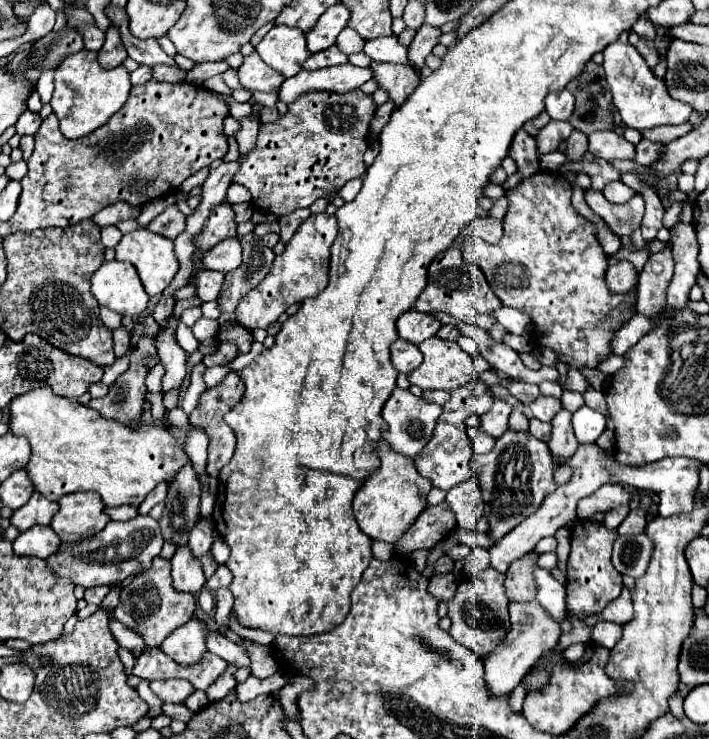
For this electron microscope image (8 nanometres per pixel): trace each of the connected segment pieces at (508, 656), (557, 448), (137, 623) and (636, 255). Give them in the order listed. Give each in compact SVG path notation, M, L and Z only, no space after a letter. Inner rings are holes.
M537 600L531 602L511 602L509 604L511 614L511 630L507 638L497 646L483 662L485 662L485 680L493 696L509 694L533 668L533 664L547 652L553 650L561 636L561 624L551 618L543 606L539 606Z
M561 410L551 422L553 432L551 432L551 440L547 446L549 446L549 452L553 456L555 468L559 468L561 462L567 462L579 446L575 434L573 434L573 428L571 428L571 416L573 416L571 412Z
M155 558L153 566L145 574L135 576L135 580L121 590L121 600L113 610L113 616L125 626L129 626L129 620L133 620L131 628L145 640L145 646L159 648L175 628L183 626L195 614L195 608L197 602L193 594L177 594L173 590L171 562L163 558Z
M621 248L616 254L609 256L608 265L611 266L611 264L615 264L615 262L618 262L621 259L626 259L633 263L635 268L640 272L650 255L651 252L648 249L639 252L632 252Z

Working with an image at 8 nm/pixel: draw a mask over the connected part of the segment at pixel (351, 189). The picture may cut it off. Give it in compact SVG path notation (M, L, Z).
M355 178L350 180L345 184L345 186L343 186L343 188L341 188L339 191L339 196L345 202L351 202L360 191L362 183L362 178Z

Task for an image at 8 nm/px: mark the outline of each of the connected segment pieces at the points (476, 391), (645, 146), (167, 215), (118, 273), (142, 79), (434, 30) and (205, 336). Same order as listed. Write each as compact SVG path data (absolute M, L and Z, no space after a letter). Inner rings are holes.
M477 376L471 378L467 384L455 388L455 390L425 390L423 398L431 400L435 404L441 404L443 406L443 414L439 416L439 422L435 426L433 438L429 440L429 444L425 446L421 456L415 458L415 468L417 468L417 472L421 476L429 478L435 488L449 490L455 484L471 478L469 458L473 454L473 448L469 446L465 420L467 420L469 414L485 414L491 408L495 398L493 398L489 386L481 378L477 378Z
M641 140L635 148L637 148L637 164L651 164L657 160L659 152L661 152L661 142L651 142L651 140Z
M173 204L165 212L161 212L147 228L151 232L157 232L161 236L167 236L167 238L175 240L185 230L185 220L187 220L187 216Z
M105 262L91 278L91 292L97 302L121 316L137 316L147 308L147 292L129 262Z
M140 65L137 70L130 73L132 85L144 84L152 78L152 67Z
M423 24L417 30L417 34L415 34L415 38L413 38L411 46L409 46L409 60L413 62L413 66L421 68L425 64L425 58L431 54L433 46L437 46L441 34L443 34L441 28L429 26L429 24Z
M199 318L195 322L195 326L193 326L193 334L195 334L195 338L199 342L213 338L217 334L217 330L219 330L219 322L217 320L209 320L209 318Z

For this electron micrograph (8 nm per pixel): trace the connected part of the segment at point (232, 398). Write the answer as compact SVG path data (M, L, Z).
M229 370L227 376L221 380L219 386L207 388L207 390L201 394L197 408L195 408L193 414L189 416L189 422L191 422L195 428L203 428L205 434L207 434L207 438L209 438L209 448L207 448L207 452L209 452L207 472L209 472L209 476L213 476L213 478L217 478L219 470L221 470L225 464L229 464L229 460L231 460L231 456L233 456L233 430L229 430L229 426L223 422L223 414L229 412L229 410L241 400L243 388L245 388L245 386L243 386L241 374L239 374L237 370Z

